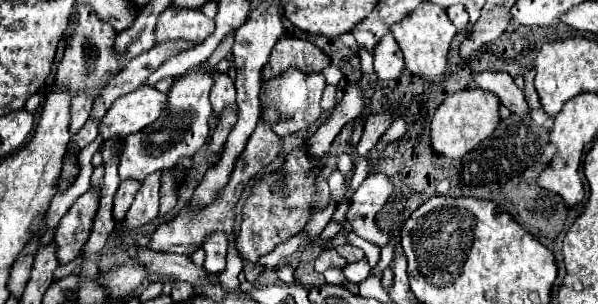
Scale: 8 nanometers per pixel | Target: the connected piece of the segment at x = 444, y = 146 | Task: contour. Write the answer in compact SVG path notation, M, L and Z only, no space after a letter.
M464 89L454 95L448 95L442 101L442 105L436 109L432 123L430 123L432 151L438 155L444 155L448 159L462 159L479 143L488 138L488 135L492 135L494 127L500 121L498 107L500 107L500 101L496 95L478 91L478 89Z

